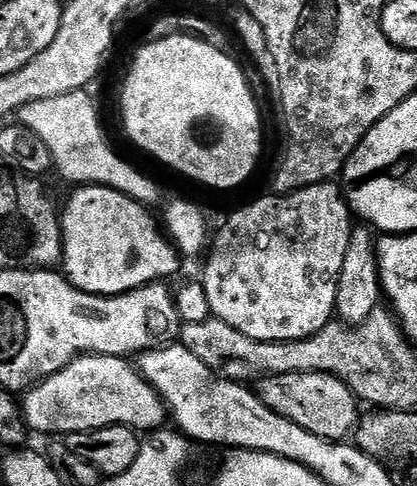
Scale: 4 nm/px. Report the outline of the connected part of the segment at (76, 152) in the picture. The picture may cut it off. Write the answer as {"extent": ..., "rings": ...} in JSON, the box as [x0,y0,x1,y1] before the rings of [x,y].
{"extent":[19,90,157,204],"rings":[[[76,90],[67,96],[51,96],[51,100],[35,100],[19,111],[20,125],[27,127],[47,144],[51,152],[53,170],[61,173],[72,184],[109,186],[123,192],[136,202],[150,204],[157,198],[157,186],[145,174],[140,174],[129,162],[124,162],[109,147],[97,106],[85,90]]]}

